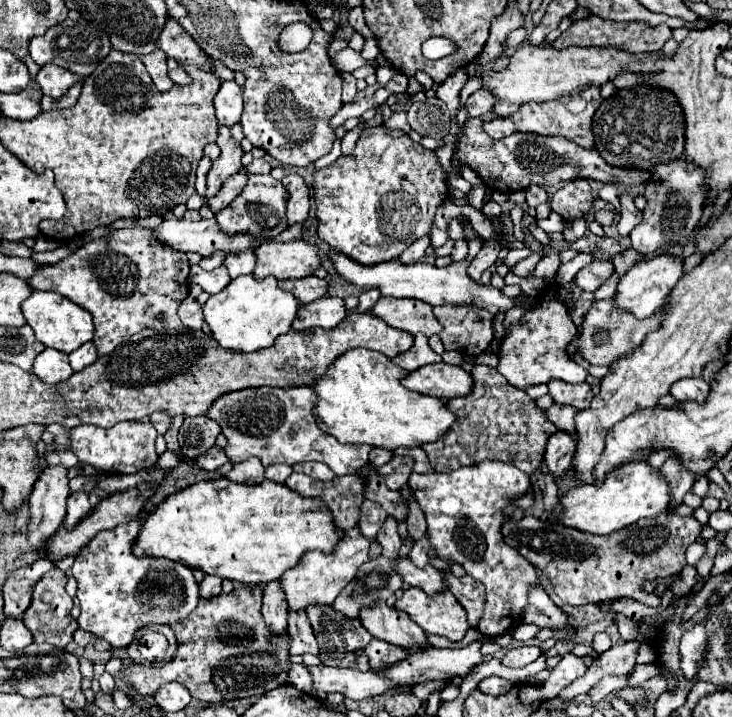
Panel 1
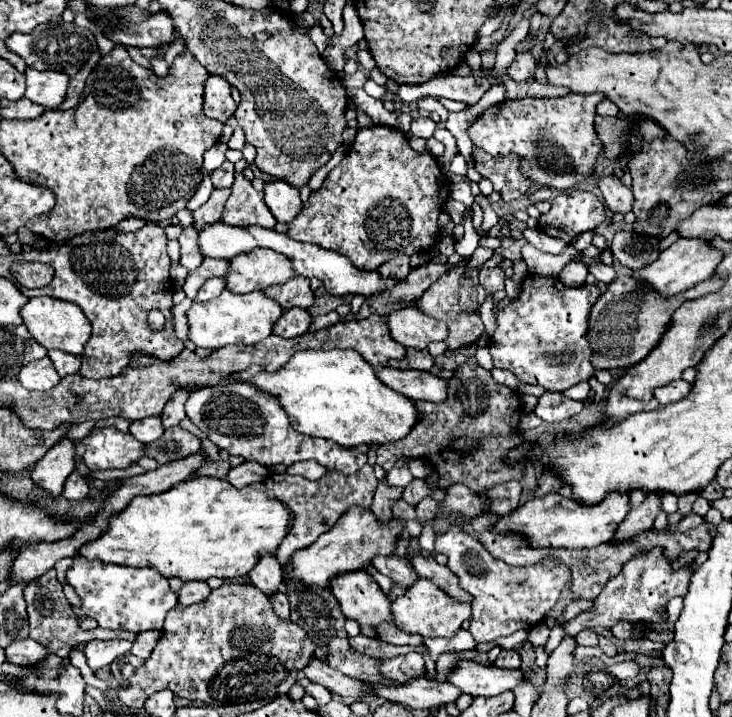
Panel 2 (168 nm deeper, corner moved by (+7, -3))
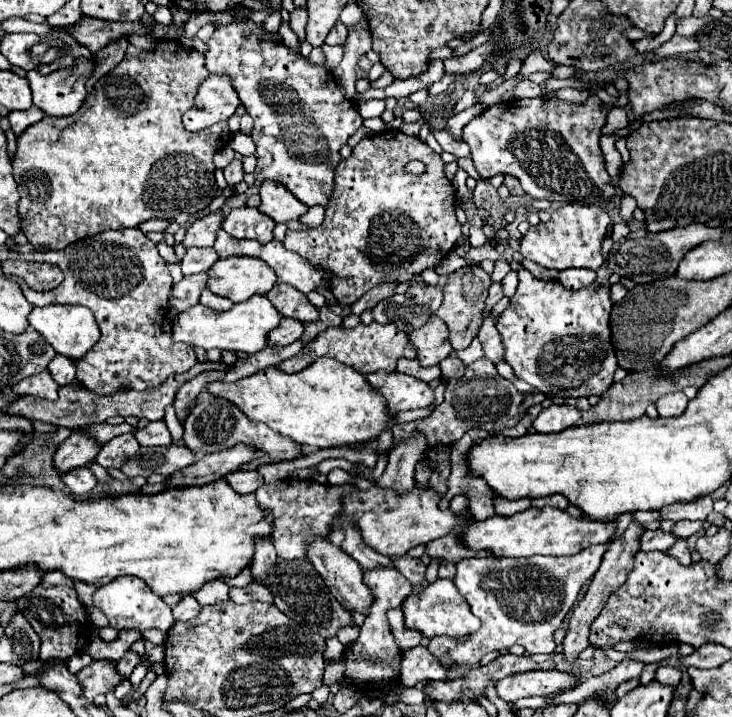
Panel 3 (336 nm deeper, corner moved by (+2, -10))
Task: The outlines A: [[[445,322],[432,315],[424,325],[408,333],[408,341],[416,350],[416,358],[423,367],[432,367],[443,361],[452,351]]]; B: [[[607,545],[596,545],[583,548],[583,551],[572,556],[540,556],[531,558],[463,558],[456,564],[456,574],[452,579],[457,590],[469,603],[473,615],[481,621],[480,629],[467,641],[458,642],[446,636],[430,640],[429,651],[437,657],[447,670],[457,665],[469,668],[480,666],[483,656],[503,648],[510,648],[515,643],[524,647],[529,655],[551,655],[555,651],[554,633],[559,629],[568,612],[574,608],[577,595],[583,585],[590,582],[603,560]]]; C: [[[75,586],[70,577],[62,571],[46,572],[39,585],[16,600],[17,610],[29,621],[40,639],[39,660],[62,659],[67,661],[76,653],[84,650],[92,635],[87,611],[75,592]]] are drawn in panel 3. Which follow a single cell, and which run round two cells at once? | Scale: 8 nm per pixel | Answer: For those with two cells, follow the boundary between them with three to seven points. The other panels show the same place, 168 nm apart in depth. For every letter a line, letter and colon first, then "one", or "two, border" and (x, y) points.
A: one
B: one
C: one

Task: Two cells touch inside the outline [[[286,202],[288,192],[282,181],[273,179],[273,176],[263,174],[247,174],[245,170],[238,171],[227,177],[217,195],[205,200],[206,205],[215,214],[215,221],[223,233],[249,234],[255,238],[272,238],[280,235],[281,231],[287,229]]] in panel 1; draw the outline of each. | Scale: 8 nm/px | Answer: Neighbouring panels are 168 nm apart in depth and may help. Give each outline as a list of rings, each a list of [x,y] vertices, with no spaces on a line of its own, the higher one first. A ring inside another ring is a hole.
[[[245,170],[238,171],[234,175],[227,177],[217,195],[209,198],[209,200],[205,200],[206,205],[214,214],[219,213],[221,209],[227,207],[235,197],[242,193],[243,188],[247,185],[247,181],[248,174]]]
[[[249,174],[247,185],[239,196],[235,197],[227,207],[215,214],[215,221],[223,233],[233,236],[233,234],[249,234],[255,238],[272,238],[280,235],[281,231],[287,229],[286,202],[288,202],[288,192],[282,181],[273,179],[273,176],[263,174]]]

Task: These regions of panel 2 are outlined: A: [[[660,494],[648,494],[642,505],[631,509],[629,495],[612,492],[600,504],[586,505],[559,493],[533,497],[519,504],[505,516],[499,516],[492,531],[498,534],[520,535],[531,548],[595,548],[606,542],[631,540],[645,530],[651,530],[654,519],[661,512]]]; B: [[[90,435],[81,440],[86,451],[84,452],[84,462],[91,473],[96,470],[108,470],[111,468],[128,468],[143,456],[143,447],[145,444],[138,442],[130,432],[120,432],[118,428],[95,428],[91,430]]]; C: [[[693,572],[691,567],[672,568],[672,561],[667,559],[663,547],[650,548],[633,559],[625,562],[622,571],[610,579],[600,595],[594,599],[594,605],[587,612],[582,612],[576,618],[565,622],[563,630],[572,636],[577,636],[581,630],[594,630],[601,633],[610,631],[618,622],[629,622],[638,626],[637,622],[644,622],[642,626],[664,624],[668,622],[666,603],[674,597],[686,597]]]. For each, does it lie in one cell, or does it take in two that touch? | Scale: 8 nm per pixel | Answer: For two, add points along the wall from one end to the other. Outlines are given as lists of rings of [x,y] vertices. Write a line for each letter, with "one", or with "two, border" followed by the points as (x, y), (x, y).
A: two, border (630, 508), (610, 538), (611, 541)
B: one
C: one

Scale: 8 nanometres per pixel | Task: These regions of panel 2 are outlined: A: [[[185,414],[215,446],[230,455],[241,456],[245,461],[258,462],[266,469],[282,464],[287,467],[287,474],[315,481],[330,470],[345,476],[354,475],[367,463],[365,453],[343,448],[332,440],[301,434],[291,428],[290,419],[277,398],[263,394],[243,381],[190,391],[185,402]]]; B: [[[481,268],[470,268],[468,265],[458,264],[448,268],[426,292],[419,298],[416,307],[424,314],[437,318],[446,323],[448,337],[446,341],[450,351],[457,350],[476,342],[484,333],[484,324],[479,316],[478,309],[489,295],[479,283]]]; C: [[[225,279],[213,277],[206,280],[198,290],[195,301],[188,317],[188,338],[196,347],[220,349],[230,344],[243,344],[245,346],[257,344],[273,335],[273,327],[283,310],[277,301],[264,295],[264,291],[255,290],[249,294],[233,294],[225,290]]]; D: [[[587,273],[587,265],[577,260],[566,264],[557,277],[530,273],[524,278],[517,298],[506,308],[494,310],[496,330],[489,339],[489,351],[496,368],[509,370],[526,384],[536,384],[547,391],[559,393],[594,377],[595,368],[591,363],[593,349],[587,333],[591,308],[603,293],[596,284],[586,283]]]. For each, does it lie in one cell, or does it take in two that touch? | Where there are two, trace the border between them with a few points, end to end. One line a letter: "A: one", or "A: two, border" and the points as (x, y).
A: two, border (287, 467), (294, 461), (315, 459), (327, 470)
B: one
C: two, border (224, 288), (211, 299), (195, 301)
D: two, border (557, 276), (563, 283), (569, 286), (585, 283)

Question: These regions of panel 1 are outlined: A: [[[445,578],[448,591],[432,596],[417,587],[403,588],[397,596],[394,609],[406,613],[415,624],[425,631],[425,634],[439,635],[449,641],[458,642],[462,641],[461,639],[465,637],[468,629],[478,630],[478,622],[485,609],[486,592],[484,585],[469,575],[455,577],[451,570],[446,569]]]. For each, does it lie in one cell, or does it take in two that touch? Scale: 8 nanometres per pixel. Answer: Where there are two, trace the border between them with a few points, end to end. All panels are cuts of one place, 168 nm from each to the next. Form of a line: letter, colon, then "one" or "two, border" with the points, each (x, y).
A: two, border (448, 591), (464, 608), (466, 620), (470, 627)

